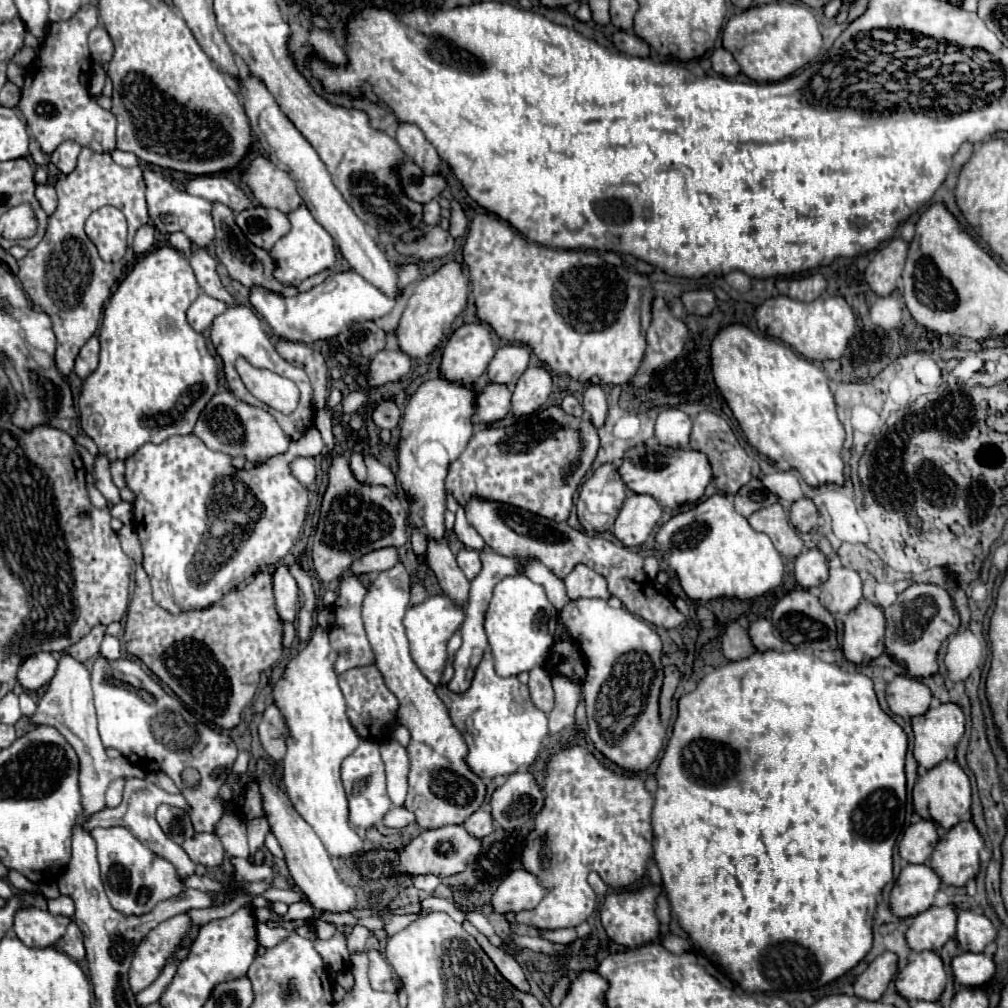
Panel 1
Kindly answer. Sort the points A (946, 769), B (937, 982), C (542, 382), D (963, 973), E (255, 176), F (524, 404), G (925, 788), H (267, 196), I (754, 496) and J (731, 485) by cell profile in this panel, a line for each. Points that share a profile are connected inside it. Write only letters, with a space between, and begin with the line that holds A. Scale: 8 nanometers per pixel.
A G
B
C F
D
E H
I
J

